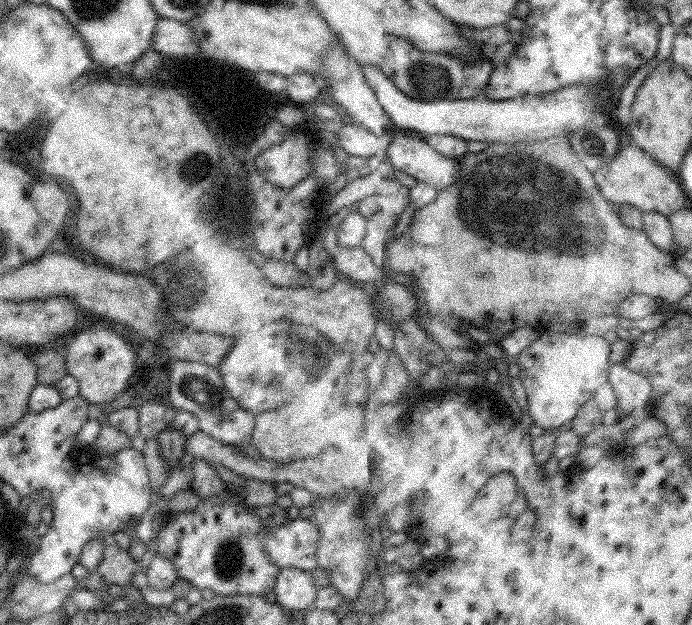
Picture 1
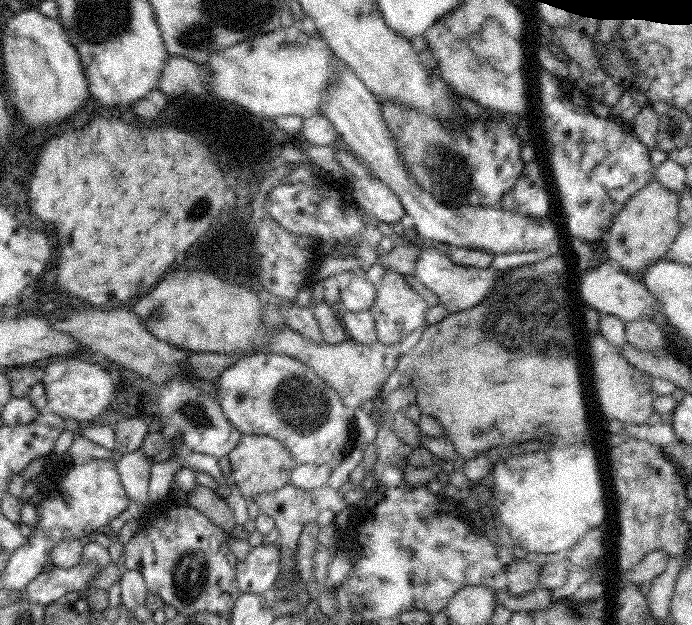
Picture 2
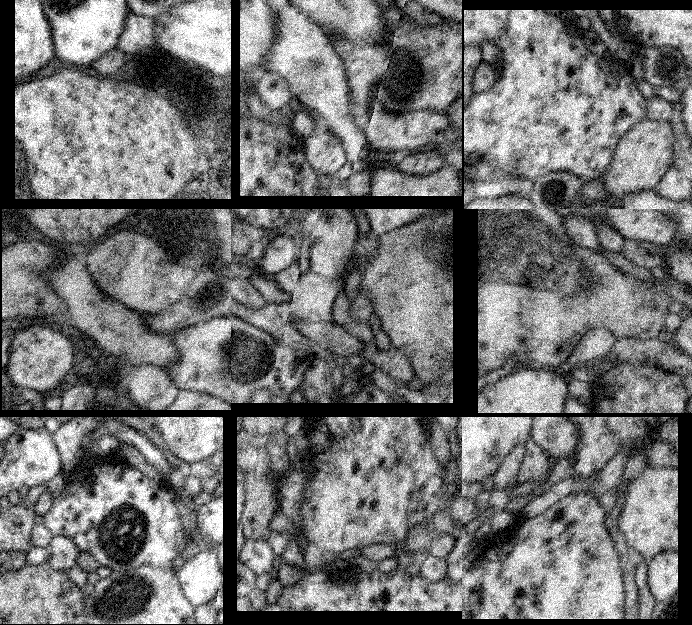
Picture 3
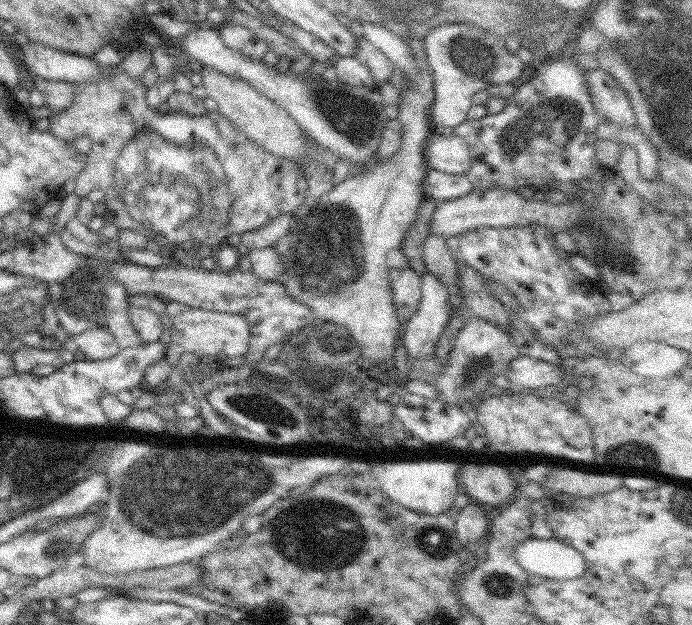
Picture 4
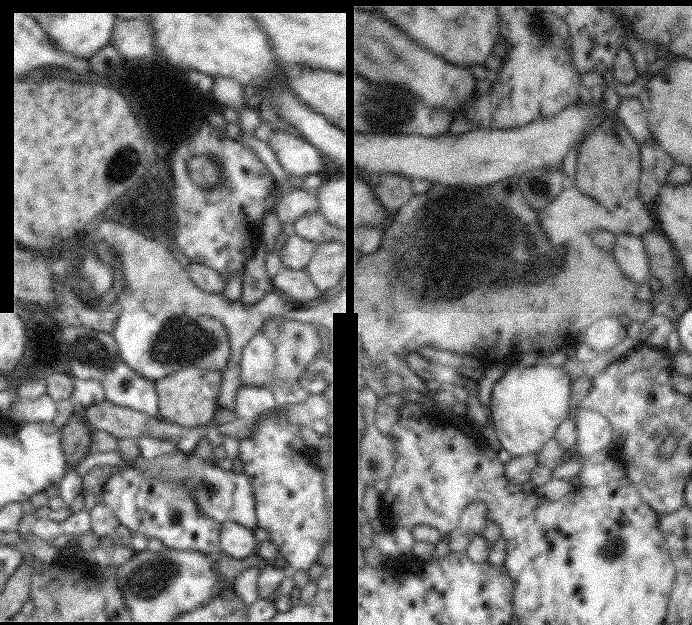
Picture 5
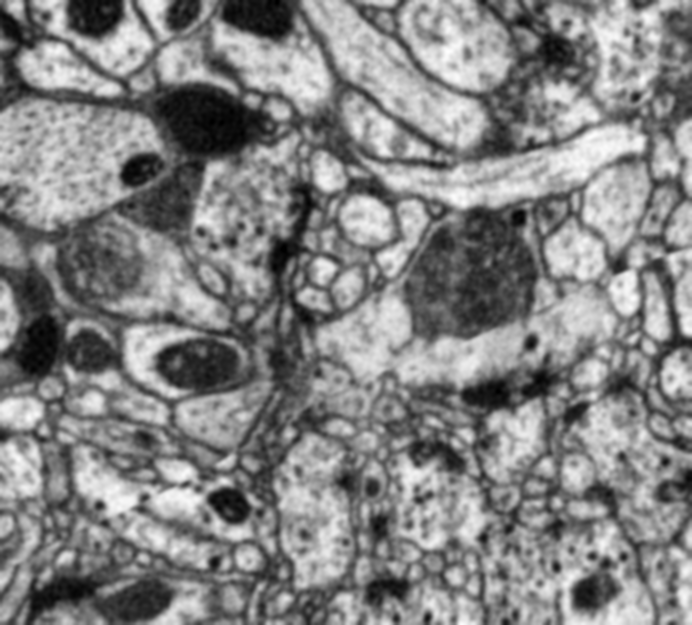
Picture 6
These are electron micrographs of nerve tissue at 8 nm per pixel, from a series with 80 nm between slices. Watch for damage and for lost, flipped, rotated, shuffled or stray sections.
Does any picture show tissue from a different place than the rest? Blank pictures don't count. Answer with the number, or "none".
4

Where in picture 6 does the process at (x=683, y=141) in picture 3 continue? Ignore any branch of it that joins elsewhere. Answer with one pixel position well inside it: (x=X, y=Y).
(x=665, y=197)

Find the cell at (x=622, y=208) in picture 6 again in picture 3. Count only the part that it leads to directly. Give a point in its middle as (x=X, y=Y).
(x=643, y=156)

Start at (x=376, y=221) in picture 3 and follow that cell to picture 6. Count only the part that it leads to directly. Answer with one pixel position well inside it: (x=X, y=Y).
(x=368, y=220)

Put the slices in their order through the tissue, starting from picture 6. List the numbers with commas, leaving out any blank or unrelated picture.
6, 5, 1, 2, 3

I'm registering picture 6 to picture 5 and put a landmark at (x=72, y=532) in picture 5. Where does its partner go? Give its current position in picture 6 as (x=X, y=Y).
(x=66, y=550)

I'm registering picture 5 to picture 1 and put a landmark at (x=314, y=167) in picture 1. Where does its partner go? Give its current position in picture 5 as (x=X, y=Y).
(x=239, y=177)

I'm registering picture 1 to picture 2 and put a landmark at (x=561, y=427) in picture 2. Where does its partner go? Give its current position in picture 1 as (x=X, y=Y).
(x=556, y=315)

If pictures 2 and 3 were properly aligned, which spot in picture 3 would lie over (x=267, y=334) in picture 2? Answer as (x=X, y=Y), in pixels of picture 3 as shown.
(x=207, y=302)

